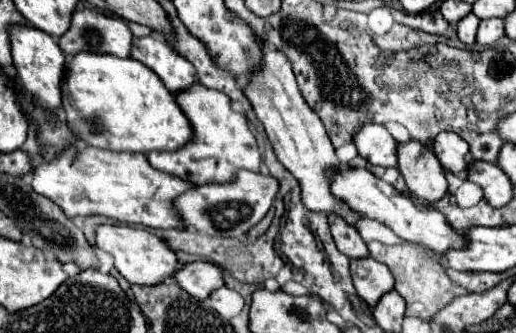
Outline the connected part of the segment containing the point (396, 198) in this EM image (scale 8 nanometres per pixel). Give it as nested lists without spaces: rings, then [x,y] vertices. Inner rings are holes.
[[[337,168],[337,170],[329,172],[329,178],[331,178],[333,196],[339,196],[339,200],[343,200],[351,210],[357,210],[359,214],[363,214],[367,218],[387,224],[399,238],[413,242],[413,244],[421,244],[435,254],[443,254],[447,250],[455,250],[455,248],[467,248],[467,240],[463,240],[463,234],[453,230],[439,210],[435,210],[433,206],[421,204],[411,196],[401,194],[385,180],[373,176],[369,170],[347,168],[343,172],[341,168]]]

